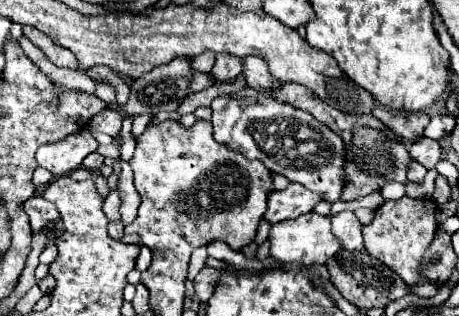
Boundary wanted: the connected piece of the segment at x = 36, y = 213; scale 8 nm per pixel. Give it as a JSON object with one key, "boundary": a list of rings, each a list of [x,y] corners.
{"boundary":[[[33,196],[25,202],[25,212],[27,212],[29,222],[31,222],[31,234],[37,236],[37,234],[45,232],[49,242],[55,242],[53,222],[57,222],[57,218],[61,218],[59,210],[51,202],[47,202],[45,198]]]}

